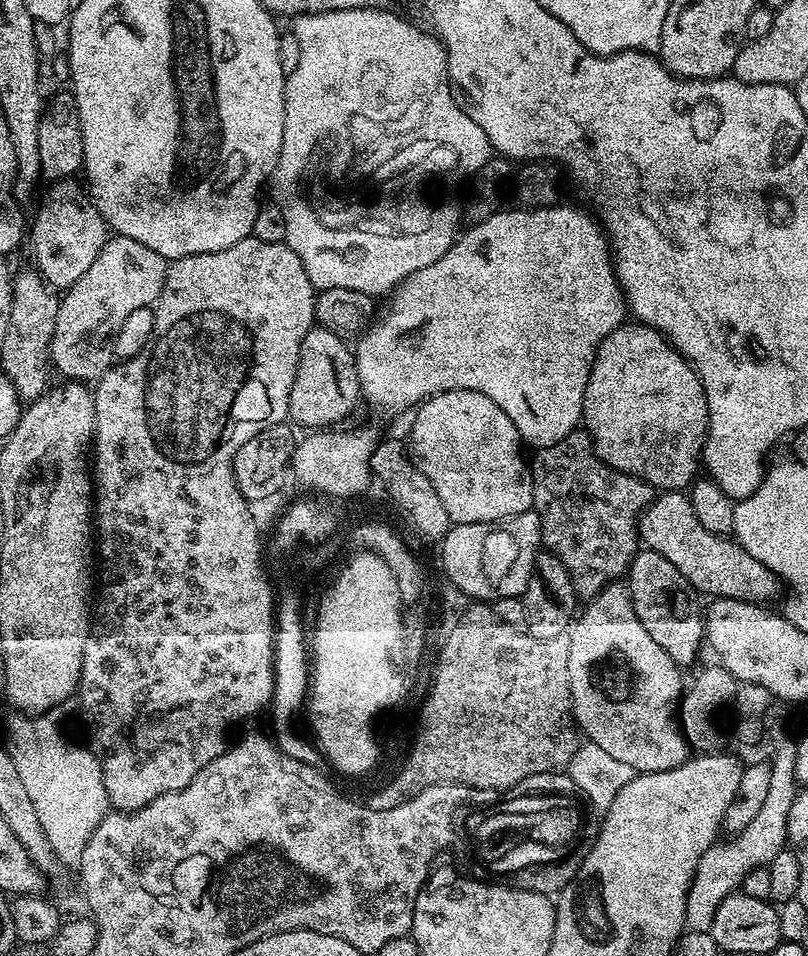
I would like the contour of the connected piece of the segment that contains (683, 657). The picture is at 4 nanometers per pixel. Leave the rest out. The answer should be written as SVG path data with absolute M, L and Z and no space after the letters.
M651 550L637 552L632 560L630 569L630 603L632 615L646 626L646 634L666 650L668 657L677 666L692 664L701 646L706 640L706 620L702 615L702 604L698 599L698 593L687 578L674 566L674 562L666 562L662 554Z

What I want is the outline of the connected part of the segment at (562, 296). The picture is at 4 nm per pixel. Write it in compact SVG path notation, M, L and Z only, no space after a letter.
M549 206L549 207L542 207L542 208L530 208L530 209L527 209L527 210L517 210L517 211L518 211L518 212L500 212L500 210L496 210L496 211L493 211L493 213L492 213L492 215L491 215L491 216L488 216L488 217L486 217L486 219L484 219L484 220L481 220L481 221L479 221L479 222L476 222L476 223L473 223L473 224L472 224L472 225L471 225L471 227L469 227L469 228L472 228L472 229L470 229L470 230L469 230L469 232L468 232L468 233L466 233L466 234L465 234L465 236L464 236L464 237L462 237L462 238L461 238L461 240L460 240L460 237L459 237L459 238L456 238L456 239L453 239L453 241L452 241L452 245L451 245L451 246L449 246L449 248L448 248L448 249L447 249L447 250L446 250L446 254L442 254L442 258L438 258L438 262L430 262L430 266L422 266L422 267L421 267L421 268L418 268L418 269L415 269L415 270L413 270L413 271L411 271L411 272L409 272L409 273L408 273L408 275L407 275L407 276L405 276L405 277L403 277L403 279L401 279L401 280L400 280L400 281L399 281L399 283L397 283L397 284L396 284L396 285L395 285L395 287L393 287L393 288L396 288L396 287L397 287L397 288L396 288L396 289L394 289L394 290L393 290L393 292L392 292L392 297L390 297L390 298L389 298L389 300L388 300L388 309L386 309L386 310L385 310L385 312L384 312L384 313L382 313L382 314L381 314L381 316L380 316L380 317L378 317L378 318L377 318L377 320L376 320L376 321L374 321L374 322L373 322L373 324L372 324L372 325L370 325L370 326L369 326L369 328L368 328L368 329L366 329L366 328L367 328L367 327L365 327L365 328L364 328L364 329L363 329L363 331L361 331L361 332L360 332L360 333L359 333L359 336L360 336L360 335L361 335L361 336L360 336L360 341L358 341L358 342L357 342L357 344L354 344L354 359L355 359L355 362L356 362L356 373L357 373L357 374L358 374L358 382L359 382L359 383L360 383L360 395L361 395L361 397L363 397L363 399L364 399L364 400L366 400L366 399L368 399L368 400L369 400L369 402L370 402L370 403L372 403L372 404L373 404L373 406L374 406L374 407L376 407L376 408L377 408L377 410L378 410L378 411L380 411L380 412L404 412L404 411L406 411L406 410L407 410L407 408L408 408L408 407L410 407L410 408L409 408L409 409L411 409L411 408L412 408L412 407L413 407L413 406L416 406L416 405L419 405L419 404L420 404L420 403L421 403L421 401L423 401L423 400L424 400L424 399L425 399L425 398L427 398L427 397L429 397L429 396L431 396L431 395L433 395L433 394L435 394L435 393L437 393L437 392L445 392L445 391L446 391L446 390L450 390L450 389L454 389L454 388L466 388L466 389L468 389L468 390L478 390L478 391L479 391L479 392L481 392L481 393L482 393L482 394L486 394L486 396L487 396L487 397L488 397L488 398L490 398L490 399L491 399L491 400L493 400L493 401L494 401L494 402L498 402L498 406L502 406L502 410L506 410L506 414L507 414L507 415L508 415L508 417L509 417L509 418L510 418L510 419L512 419L512 421L513 421L513 422L514 422L514 424L515 424L515 426L516 426L516 428L517 428L517 430L518 430L518 431L519 431L519 432L520 432L520 439L521 439L521 441L524 441L524 442L527 442L527 443L528 443L528 440L529 440L529 442L530 442L530 443L532 443L532 444L536 444L536 445L535 445L535 447L536 447L536 448L537 448L537 449L541 449L541 448L548 448L548 447L550 447L550 445L552 445L552 444L558 444L558 443L561 443L561 442L564 442L564 441L567 441L567 439L566 439L566 438L567 438L567 436L568 436L568 435L570 435L570 434L571 434L571 432L572 432L572 431L574 431L574 430L575 430L575 428L576 428L576 424L577 424L577 428L578 428L578 423L579 423L579 422L580 422L580 421L581 421L581 418L582 418L582 411L583 411L583 407L584 407L584 387L585 387L585 386L586 386L586 382L587 382L587 381L588 381L588 375L589 375L589 374L590 374L590 370L591 370L591 369L592 369L592 360L593 360L593 358L594 358L594 357L596 357L596 347L597 347L597 346L598 346L598 345L600 345L600 344L601 344L601 343L602 343L602 342L603 342L603 341L604 341L604 338L605 338L605 337L606 337L606 336L608 336L608 335L609 335L609 334L611 334L611 333L612 333L612 331L613 331L613 330L615 330L615 329L616 329L616 328L618 328L618 327L620 327L620 325L621 325L621 324L623 324L623 323L625 323L625 320L626 320L626 301L625 301L625 299L624 299L624 297L623 297L623 295L622 295L622 293L621 293L621 290L620 290L620 286L619 286L619 284L617 284L617 282L616 282L616 273L615 273L615 271L614 271L614 268L613 268L613 265L612 265L612 264L611 264L611 263L608 263L608 264L604 264L604 265L600 265L600 264L599 264L599 262L598 262L598 261L596 261L596 260L595 260L595 258L594 258L594 257L592 257L592 256L587 256L587 254L586 254L586 253L584 253L584 216L583 216L583 214L582 214L582 213L580 213L580 212L579 212L579 210L578 210L578 209L576 209L576 208L558 208L558 207L559 207L559 206Z

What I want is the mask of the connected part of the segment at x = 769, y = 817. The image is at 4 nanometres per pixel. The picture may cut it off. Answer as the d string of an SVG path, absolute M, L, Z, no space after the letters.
M775 802L764 804L745 829L735 833L730 842L712 844L700 860L700 866L692 889L688 891L687 927L693 932L711 933L716 912L726 897L733 895L755 868L763 868L774 858L774 854L785 851L788 840L785 809Z

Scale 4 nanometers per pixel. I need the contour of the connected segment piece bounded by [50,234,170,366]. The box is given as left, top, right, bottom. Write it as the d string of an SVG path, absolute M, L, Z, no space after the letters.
M115 234L109 235L104 241L98 258L90 265L90 270L78 278L72 287L63 293L56 319L56 332L52 335L52 347L50 356L53 361L60 360L64 356L66 363L76 366L83 356L92 356L104 343L111 341L118 334L122 322L134 310L155 305L160 298L160 292L168 277L169 261L162 254L142 246L134 238L126 238Z

